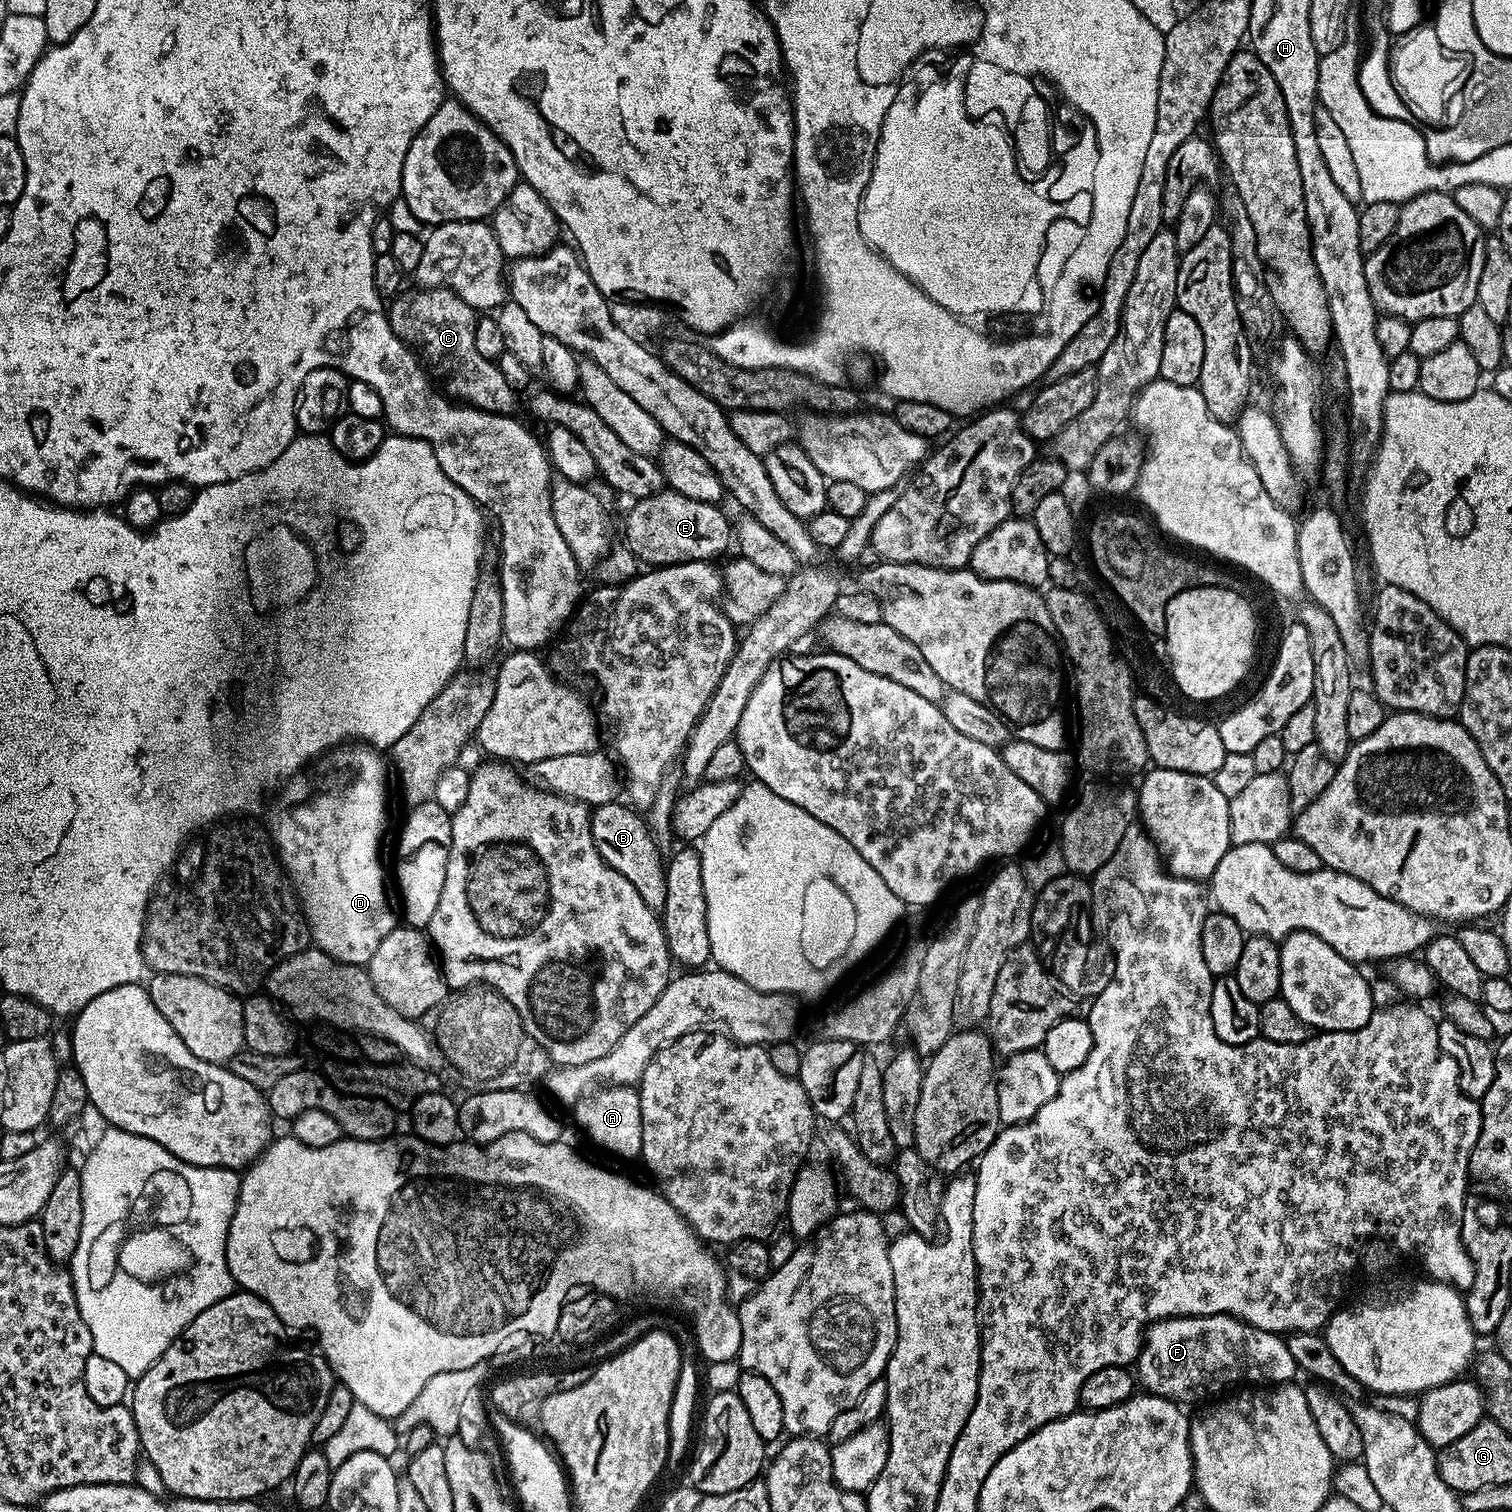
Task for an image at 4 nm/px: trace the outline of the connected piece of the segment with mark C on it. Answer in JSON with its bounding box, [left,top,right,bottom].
[387,286,517,413]

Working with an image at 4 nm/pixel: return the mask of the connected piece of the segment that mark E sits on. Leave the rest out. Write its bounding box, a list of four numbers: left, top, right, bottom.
[624,490,734,566]

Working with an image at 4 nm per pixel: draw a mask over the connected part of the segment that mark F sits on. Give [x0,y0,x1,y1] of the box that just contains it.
[1134,1316,1298,1406]

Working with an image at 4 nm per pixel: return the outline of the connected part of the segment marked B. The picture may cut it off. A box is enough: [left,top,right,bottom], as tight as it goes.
[591,803,666,910]

